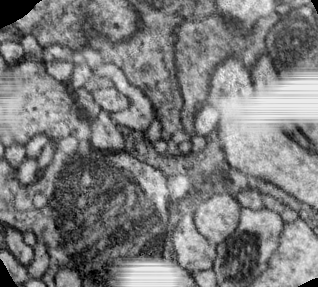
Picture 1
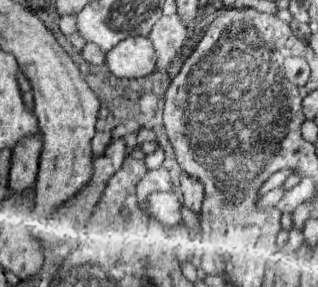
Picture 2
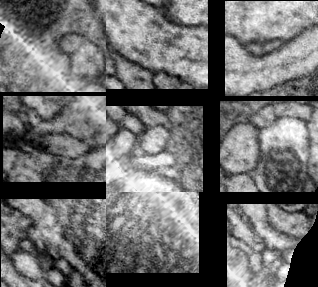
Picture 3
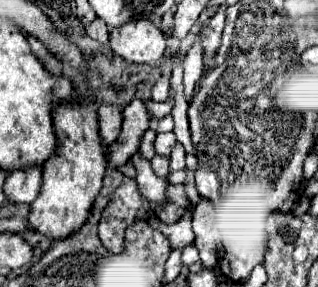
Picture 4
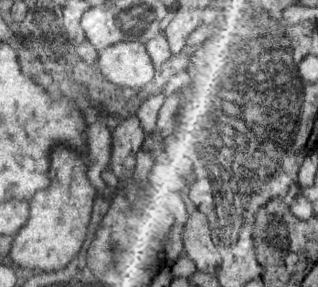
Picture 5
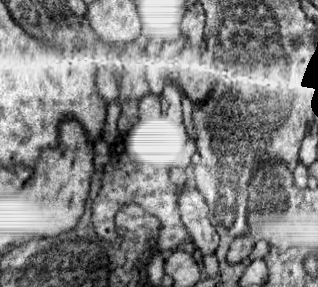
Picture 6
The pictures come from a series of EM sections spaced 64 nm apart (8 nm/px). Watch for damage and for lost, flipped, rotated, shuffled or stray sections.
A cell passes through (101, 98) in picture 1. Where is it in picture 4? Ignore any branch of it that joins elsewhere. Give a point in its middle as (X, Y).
(152, 187)

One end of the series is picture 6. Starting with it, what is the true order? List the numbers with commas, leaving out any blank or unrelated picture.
6, 5, 4, 3, 2, 1

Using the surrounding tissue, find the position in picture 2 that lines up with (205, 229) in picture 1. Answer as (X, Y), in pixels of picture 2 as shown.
(149, 55)

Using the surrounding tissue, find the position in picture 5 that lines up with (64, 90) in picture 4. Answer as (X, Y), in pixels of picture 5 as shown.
(53, 116)

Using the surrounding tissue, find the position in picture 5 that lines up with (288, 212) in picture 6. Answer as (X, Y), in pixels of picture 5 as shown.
(290, 236)

